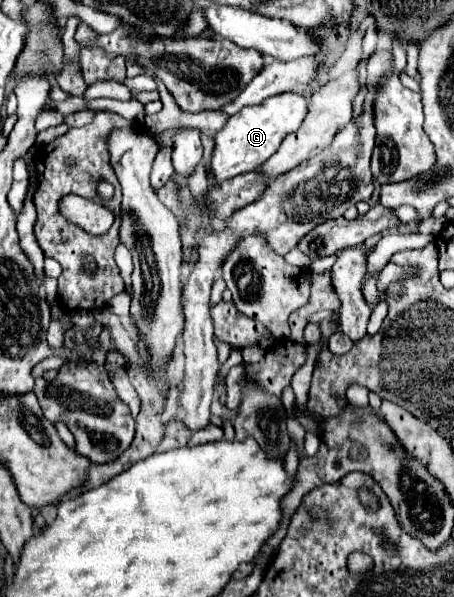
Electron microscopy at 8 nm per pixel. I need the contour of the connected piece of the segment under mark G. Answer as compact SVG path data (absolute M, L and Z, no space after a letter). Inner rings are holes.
M281 93L275 97L267 97L259 105L249 105L239 113L231 115L221 131L215 133L215 149L213 159L209 161L211 177L221 183L233 179L241 173L249 173L259 169L281 145L281 141L299 129L301 121L307 115L307 99L299 93Z

